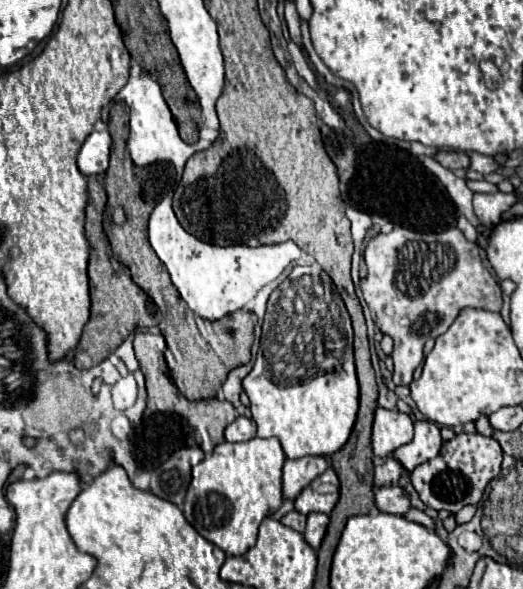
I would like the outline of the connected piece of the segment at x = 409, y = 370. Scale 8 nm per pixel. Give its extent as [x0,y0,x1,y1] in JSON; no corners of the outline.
[361,226,501,386]

